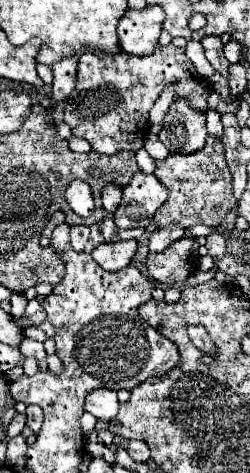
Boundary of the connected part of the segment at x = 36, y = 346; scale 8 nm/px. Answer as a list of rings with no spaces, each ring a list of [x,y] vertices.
[[[28,337],[22,339],[22,343],[20,343],[20,353],[22,353],[24,357],[36,357],[38,361],[46,359],[44,345],[38,343],[38,341],[34,341],[34,339],[28,339]]]

